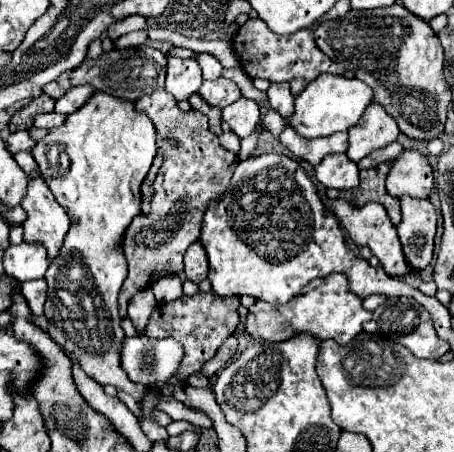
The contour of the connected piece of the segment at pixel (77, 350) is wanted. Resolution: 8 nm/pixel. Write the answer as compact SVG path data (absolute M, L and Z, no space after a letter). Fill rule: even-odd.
M96 93L96 97L88 101L84 109L68 115L64 125L60 125L60 129L52 129L48 137L40 139L38 145L32 149L32 155L40 167L42 179L46 181L56 201L64 207L64 211L72 221L64 237L64 243L58 255L50 261L46 273L46 281L58 279L56 283L48 283L48 299L44 305L44 315L48 319L48 335L52 339L62 337L70 341L70 349L66 347L66 343L58 343L58 345L76 357L76 361L80 363L80 367L86 371L88 377L92 377L100 385L114 385L116 389L126 391L128 395L140 401L140 397L144 397L146 393L146 387L132 383L124 373L124 369L120 367L120 353L126 335L120 325L122 317L120 317L118 295L124 279L128 277L122 239L132 219L142 213L140 185L146 173L150 171L152 159L156 155L156 127L146 115L134 111L134 103L120 101L118 97L112 97L108 93ZM62 153L70 157L70 163L62 163Z

